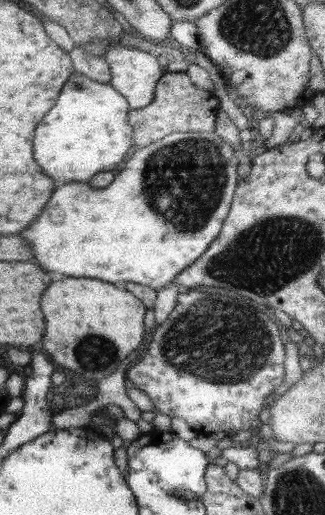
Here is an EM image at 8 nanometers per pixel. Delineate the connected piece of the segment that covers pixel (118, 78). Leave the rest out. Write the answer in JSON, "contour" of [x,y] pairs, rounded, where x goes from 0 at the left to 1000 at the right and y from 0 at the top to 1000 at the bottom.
{"contour":[[[360,82],[335,87],[320,115],[345,146],[335,165],[388,190],[400,212],[449,208],[474,194],[480,165],[502,140],[462,101]]]}

